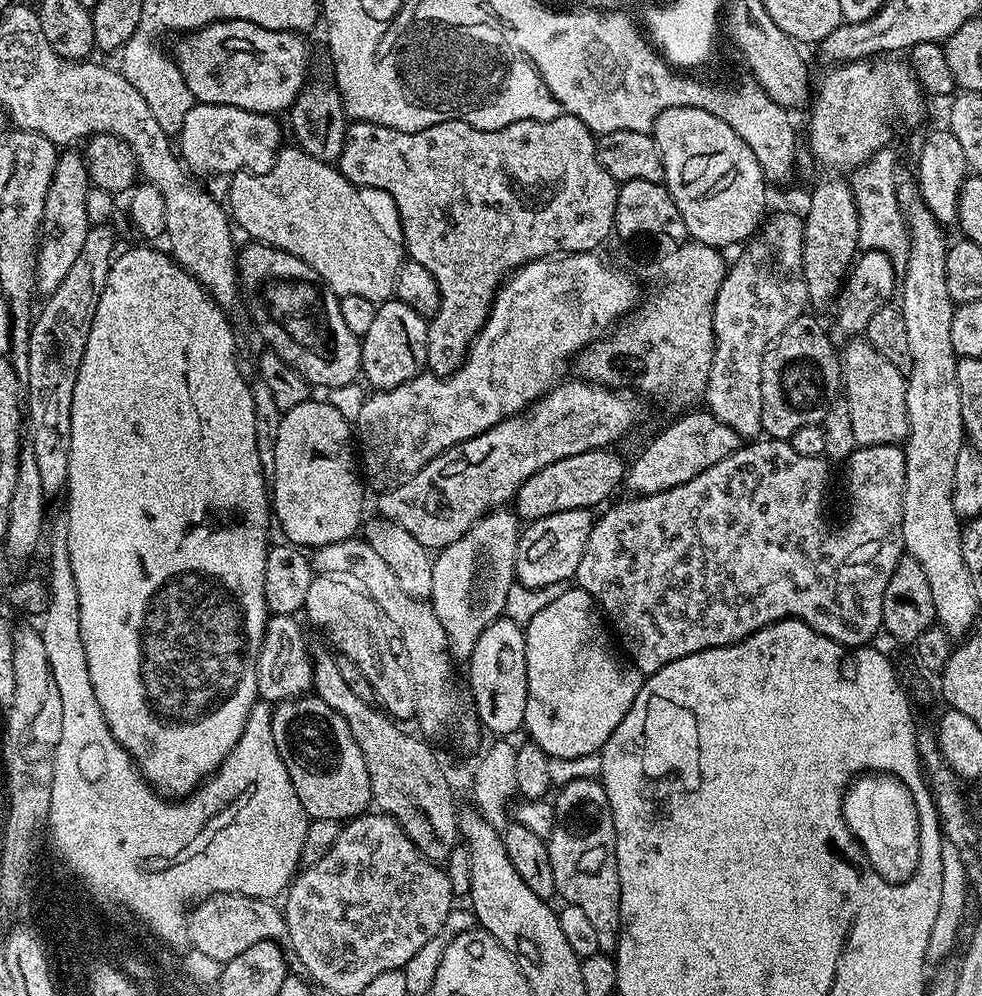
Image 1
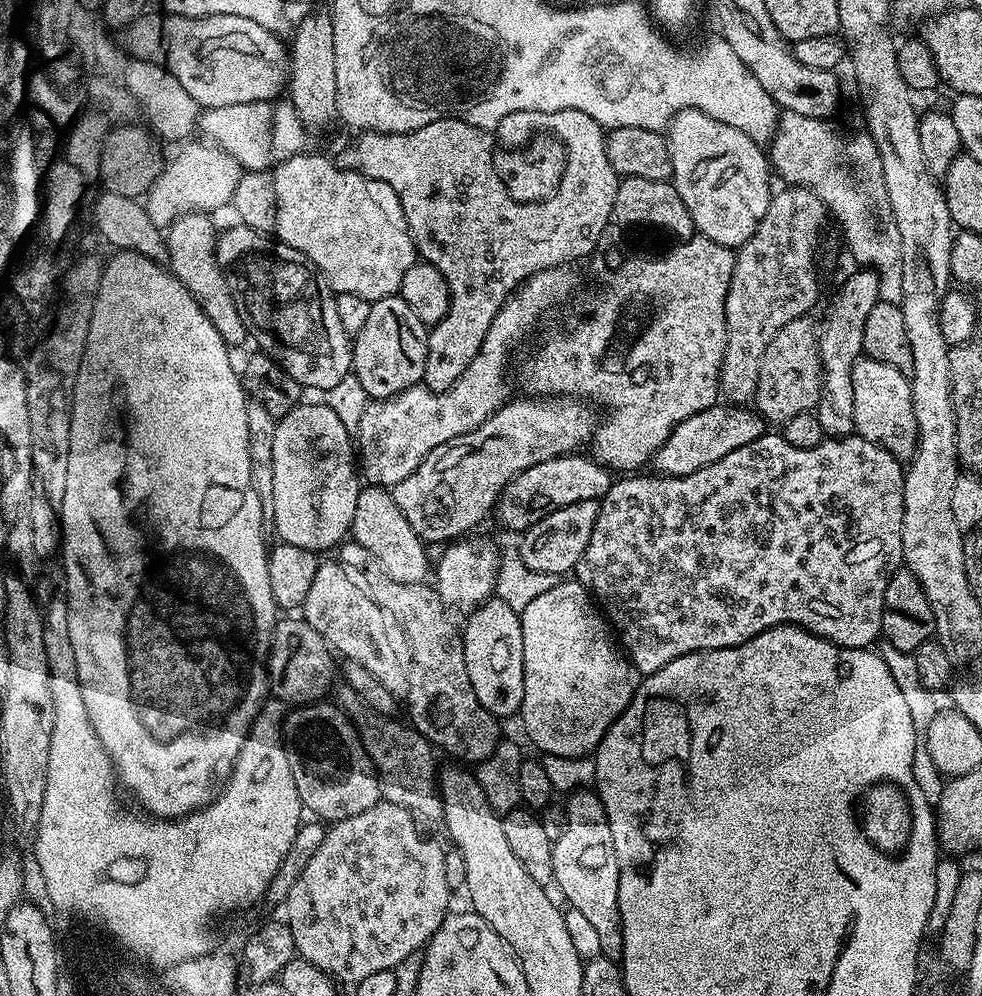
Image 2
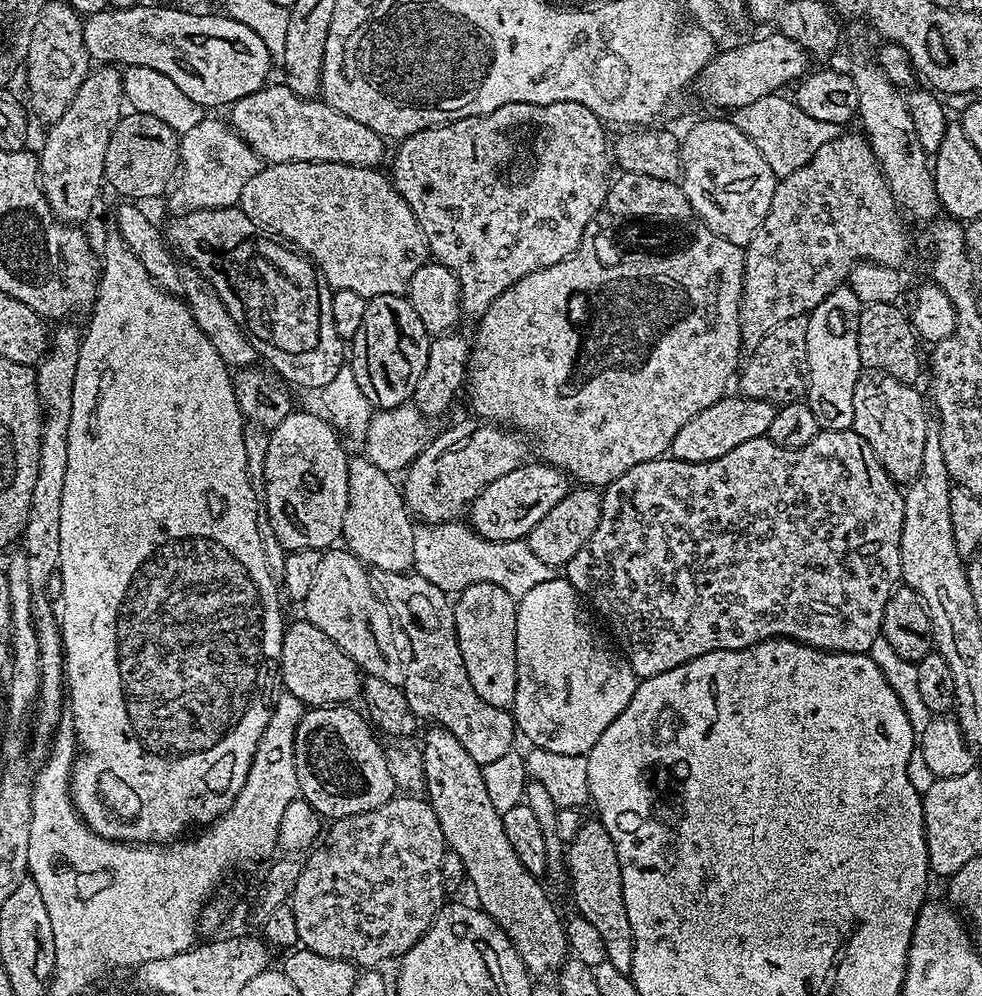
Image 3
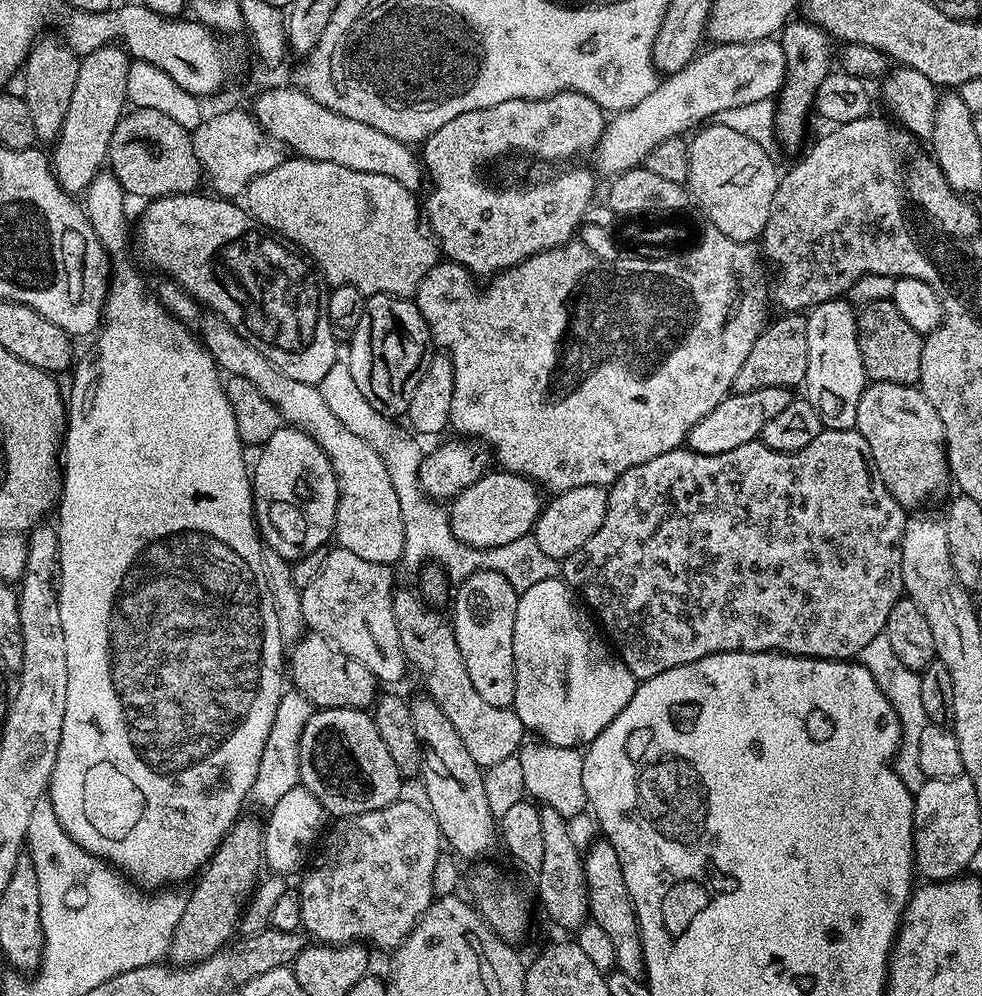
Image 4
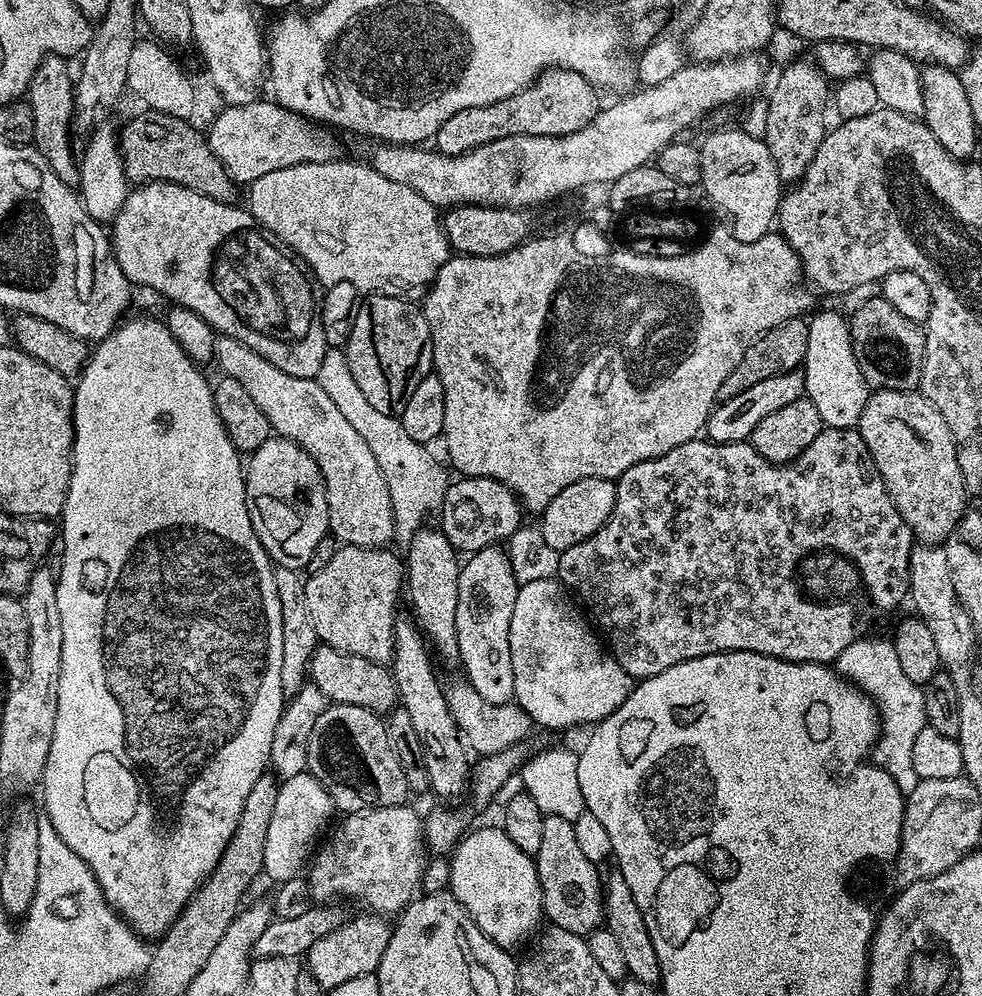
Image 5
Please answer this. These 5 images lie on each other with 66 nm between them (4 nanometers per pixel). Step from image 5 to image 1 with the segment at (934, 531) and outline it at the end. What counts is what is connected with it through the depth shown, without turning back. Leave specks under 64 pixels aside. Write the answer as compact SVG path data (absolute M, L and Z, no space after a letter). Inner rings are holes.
M852 338L842 348L845 359L842 364L842 388L848 397L850 422L854 426L857 445L894 444L903 445L906 440L906 413L904 411L905 373L899 372L886 358L876 355L874 346L867 338Z

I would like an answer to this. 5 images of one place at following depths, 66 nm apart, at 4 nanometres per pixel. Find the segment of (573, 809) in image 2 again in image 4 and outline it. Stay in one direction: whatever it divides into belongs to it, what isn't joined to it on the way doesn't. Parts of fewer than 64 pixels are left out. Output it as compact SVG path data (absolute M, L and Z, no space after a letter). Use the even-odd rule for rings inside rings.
M598 838L587 852L583 853L582 863L588 887L588 914L591 923L602 926L604 933L610 934L610 942L614 942L614 958L618 971L630 974L630 978L644 980L644 955L638 918L634 902L626 890L626 878L622 878L622 862L618 862L614 846L610 846L608 840Z

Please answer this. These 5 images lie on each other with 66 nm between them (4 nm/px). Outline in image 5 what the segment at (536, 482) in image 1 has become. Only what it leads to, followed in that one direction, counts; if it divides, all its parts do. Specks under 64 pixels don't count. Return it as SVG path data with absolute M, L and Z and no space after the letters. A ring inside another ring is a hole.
M466 476L456 478L444 489L444 501L438 509L438 527L460 554L471 554L507 541L522 527L522 505L512 489L494 478Z

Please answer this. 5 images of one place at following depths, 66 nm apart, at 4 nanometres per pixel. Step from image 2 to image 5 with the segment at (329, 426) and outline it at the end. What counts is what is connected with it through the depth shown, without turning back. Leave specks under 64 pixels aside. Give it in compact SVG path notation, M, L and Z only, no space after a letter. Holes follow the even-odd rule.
M273 434L266 442L262 442L262 446L258 446L258 450L254 450L247 457L244 485L246 486L246 506L250 514L250 522L269 560L273 565L281 568L307 569L310 554L314 554L318 542L322 542L322 538L329 535L326 486L322 478L322 470L318 470L318 462L314 462L314 458L310 458L310 454L302 450L302 446Z

